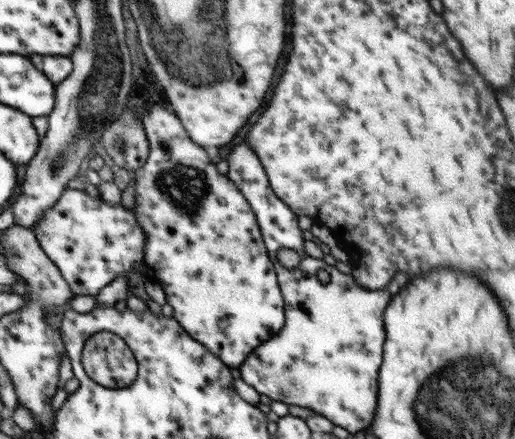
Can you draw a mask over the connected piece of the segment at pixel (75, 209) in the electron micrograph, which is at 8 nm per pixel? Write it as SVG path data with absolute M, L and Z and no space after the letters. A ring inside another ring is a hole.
M68 186L63 190L61 197L49 208L34 230L41 247L50 257L50 260L58 267L64 280L69 284L70 290L78 296L97 296L104 286L108 286L114 278L129 274L144 263L146 272L152 275L152 270L145 264L143 247L147 241L147 234L137 221L133 209L126 209L122 203L116 206L104 202L99 197L89 196L84 190L70 189Z

